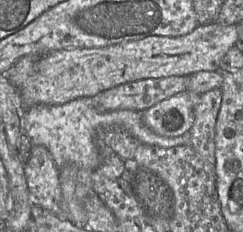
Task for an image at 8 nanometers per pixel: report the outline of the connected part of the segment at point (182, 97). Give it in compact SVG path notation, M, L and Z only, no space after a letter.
M184 90L142 111L143 123L154 133L164 137L178 137L189 132L194 123L194 109L201 95Z

